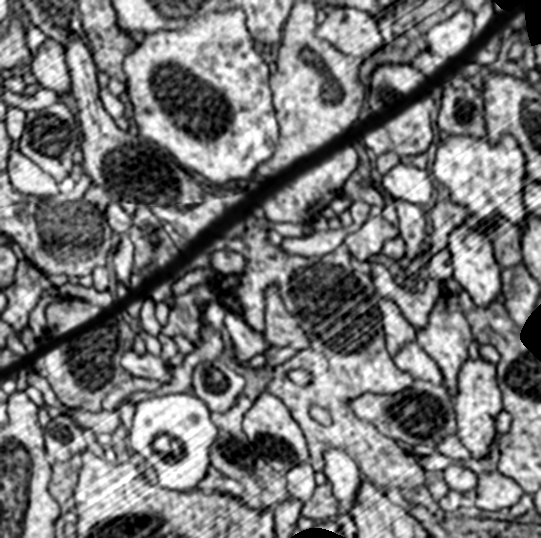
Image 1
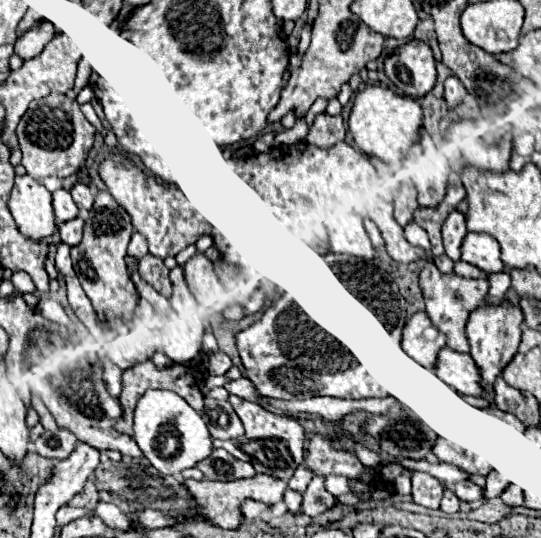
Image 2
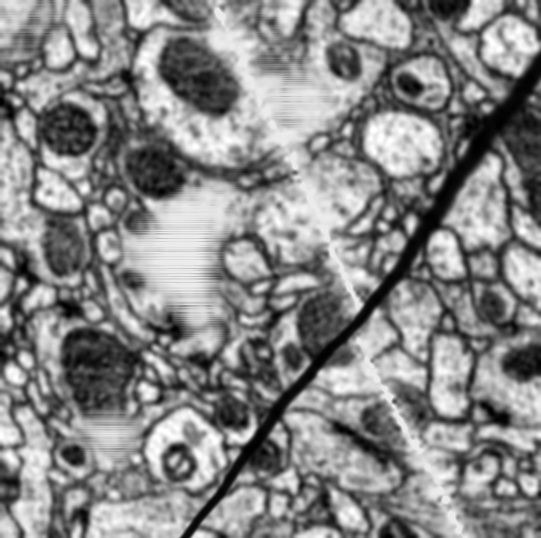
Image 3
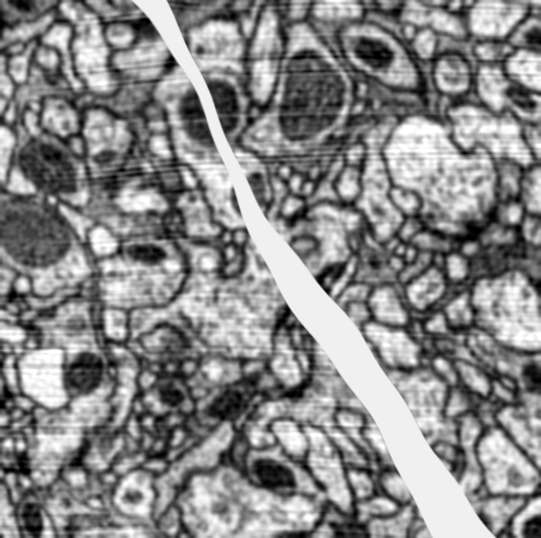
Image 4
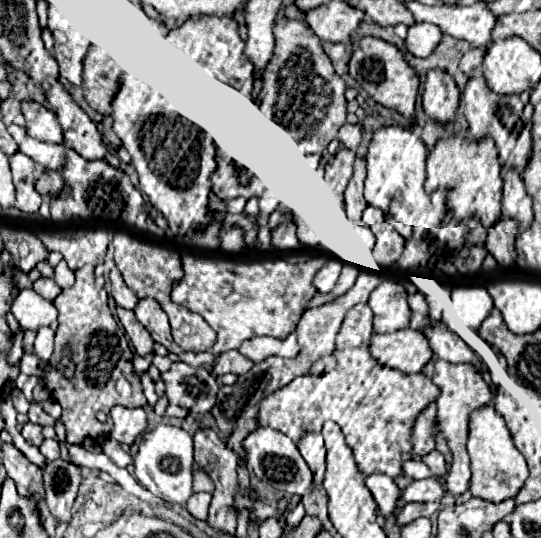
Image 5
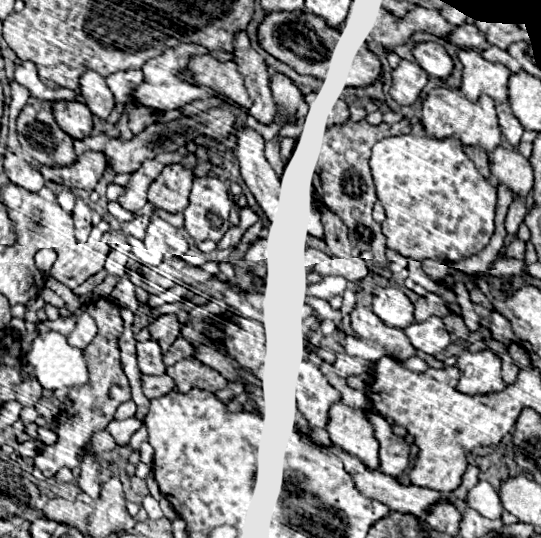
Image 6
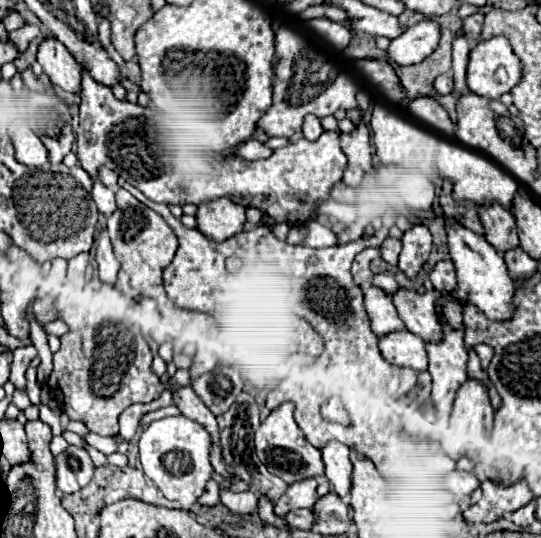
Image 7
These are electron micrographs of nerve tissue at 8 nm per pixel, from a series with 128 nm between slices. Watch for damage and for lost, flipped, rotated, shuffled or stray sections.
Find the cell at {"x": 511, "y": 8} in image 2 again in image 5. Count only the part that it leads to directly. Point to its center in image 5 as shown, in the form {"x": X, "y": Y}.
{"x": 512, "y": 66}

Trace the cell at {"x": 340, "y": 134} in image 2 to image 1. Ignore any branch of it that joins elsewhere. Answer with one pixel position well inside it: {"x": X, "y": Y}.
{"x": 361, "y": 187}

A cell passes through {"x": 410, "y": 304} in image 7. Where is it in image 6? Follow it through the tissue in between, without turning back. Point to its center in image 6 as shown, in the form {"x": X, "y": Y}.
{"x": 537, "y": 449}

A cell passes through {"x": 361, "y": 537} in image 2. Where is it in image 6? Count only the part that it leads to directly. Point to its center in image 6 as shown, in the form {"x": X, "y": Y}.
{"x": 245, "y": 338}

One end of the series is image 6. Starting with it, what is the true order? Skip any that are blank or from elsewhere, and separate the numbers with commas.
6, 4, 5, 7, 1, 3, 2

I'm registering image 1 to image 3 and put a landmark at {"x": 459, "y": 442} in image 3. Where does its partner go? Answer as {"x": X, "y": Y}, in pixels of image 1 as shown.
{"x": 482, "y": 447}

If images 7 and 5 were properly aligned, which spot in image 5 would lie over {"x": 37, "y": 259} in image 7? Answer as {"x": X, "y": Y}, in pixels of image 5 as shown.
{"x": 46, "y": 254}

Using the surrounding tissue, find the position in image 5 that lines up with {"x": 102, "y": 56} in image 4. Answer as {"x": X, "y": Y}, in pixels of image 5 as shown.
{"x": 85, "y": 80}

